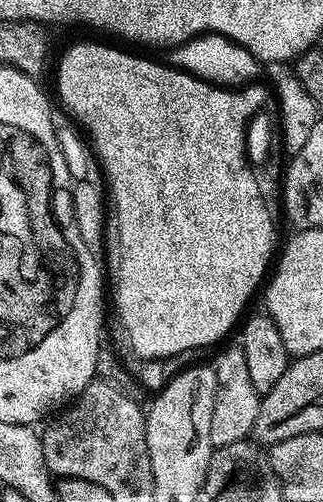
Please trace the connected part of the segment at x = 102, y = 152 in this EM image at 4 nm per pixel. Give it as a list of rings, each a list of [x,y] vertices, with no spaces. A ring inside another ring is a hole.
[[[75,42],[59,58],[59,98],[75,113],[74,121],[85,131],[105,179],[106,197],[109,199],[105,237],[105,274],[109,279],[109,298],[110,301],[111,298],[115,301],[115,306],[119,309],[119,322],[123,325],[120,327],[131,342],[131,350],[142,358],[164,358],[177,356],[177,352],[189,352],[189,348],[211,348],[214,342],[221,341],[234,328],[235,321],[237,326],[244,317],[243,309],[246,308],[247,301],[254,296],[259,285],[259,289],[264,285],[268,277],[269,267],[277,254],[275,218],[263,199],[263,190],[259,187],[254,172],[250,170],[252,167],[246,150],[247,126],[251,118],[264,109],[267,94],[269,98],[269,90],[267,92],[265,87],[259,85],[250,84],[238,88],[215,86],[195,75],[175,69],[166,61],[154,62],[151,58],[142,58],[139,54],[130,54],[115,46],[102,46],[99,42]]]

